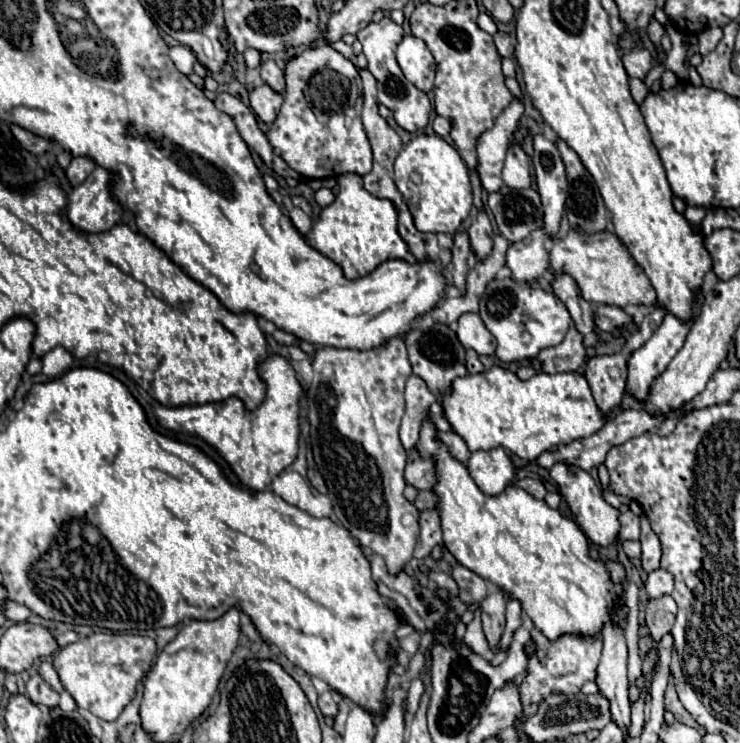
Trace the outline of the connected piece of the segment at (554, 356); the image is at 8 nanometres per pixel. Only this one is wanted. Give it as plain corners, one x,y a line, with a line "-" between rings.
569,328
565,340
553,348
545,348
539,352
537,358
529,360
529,364
535,368
535,372
577,372
587,360
581,334
573,328

